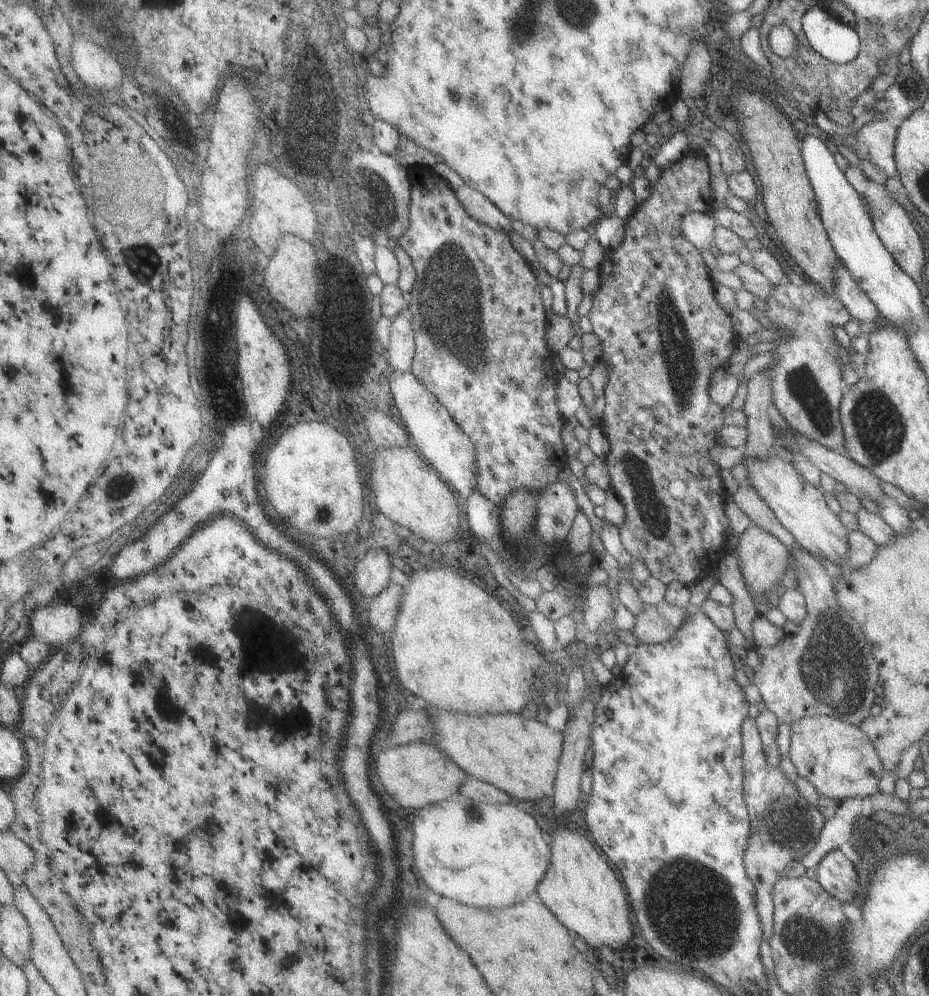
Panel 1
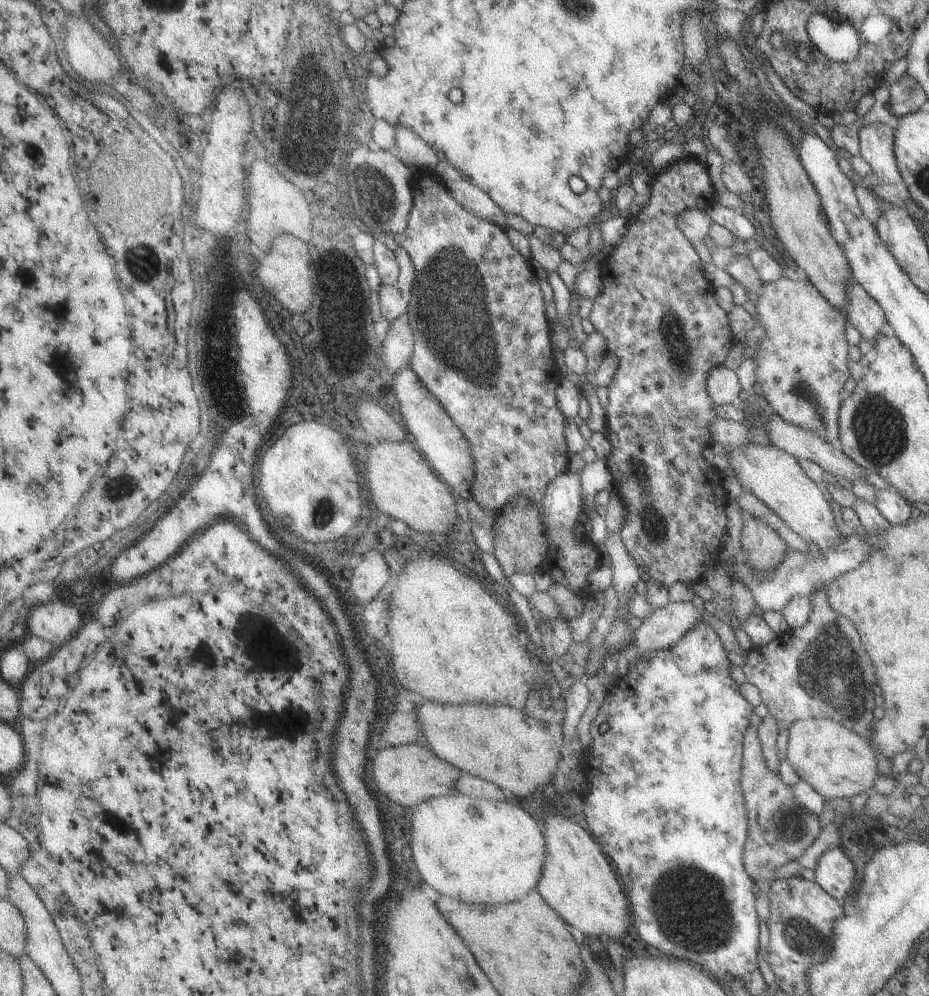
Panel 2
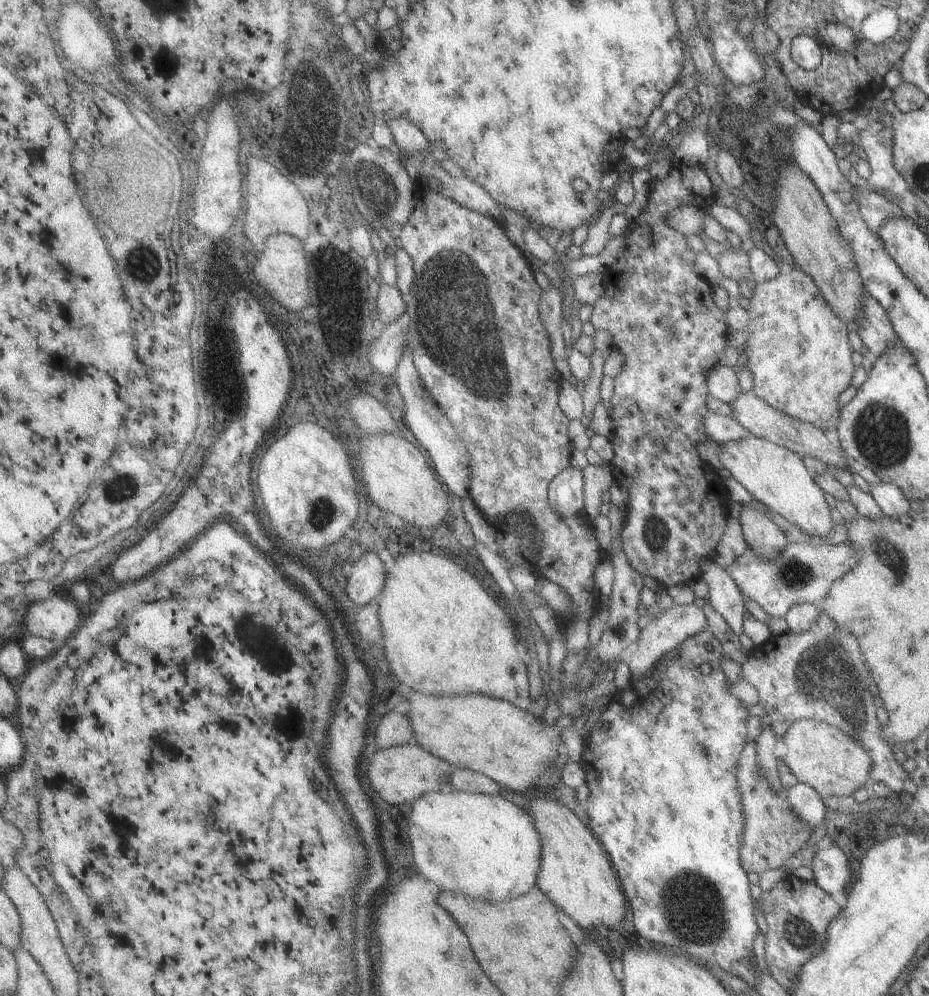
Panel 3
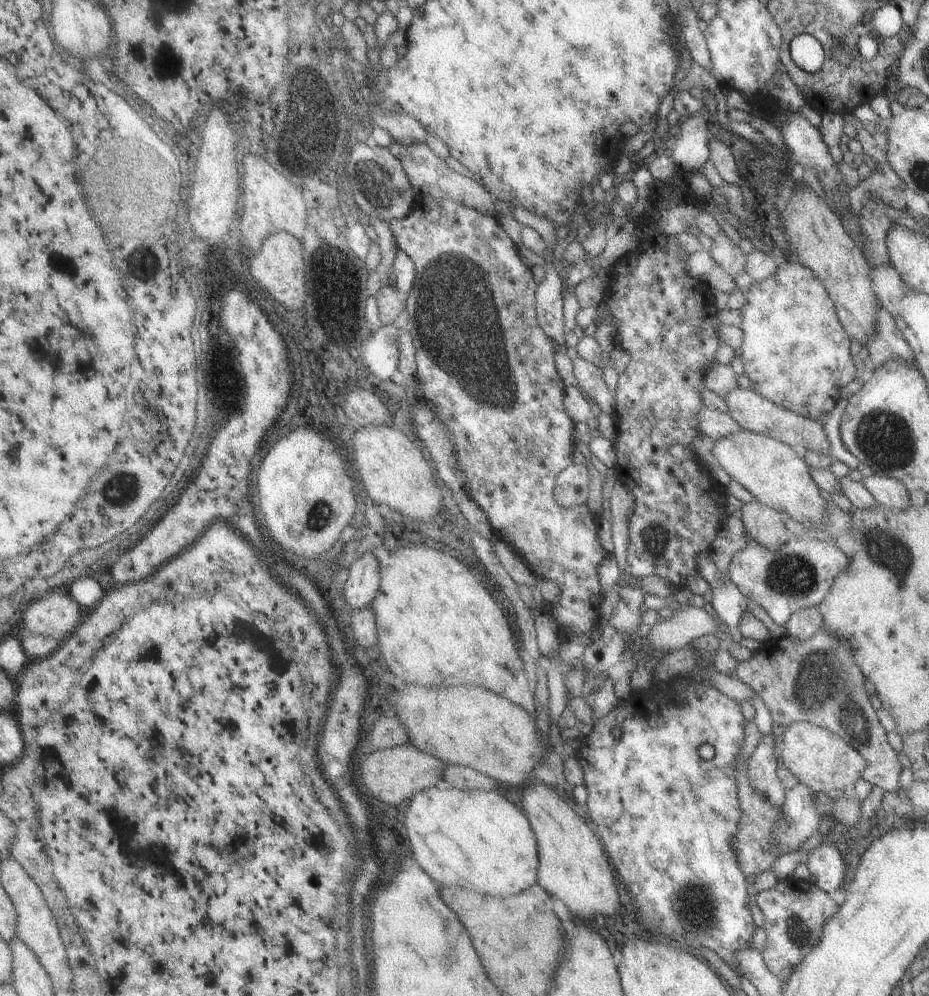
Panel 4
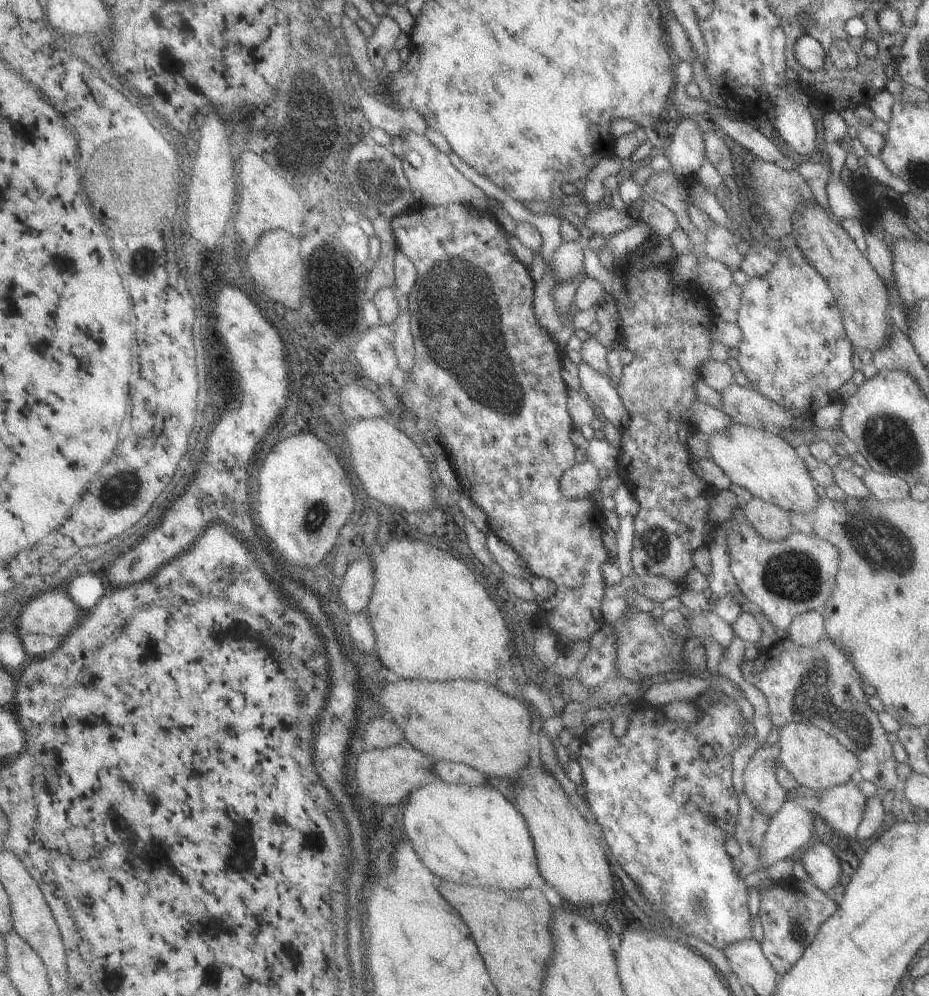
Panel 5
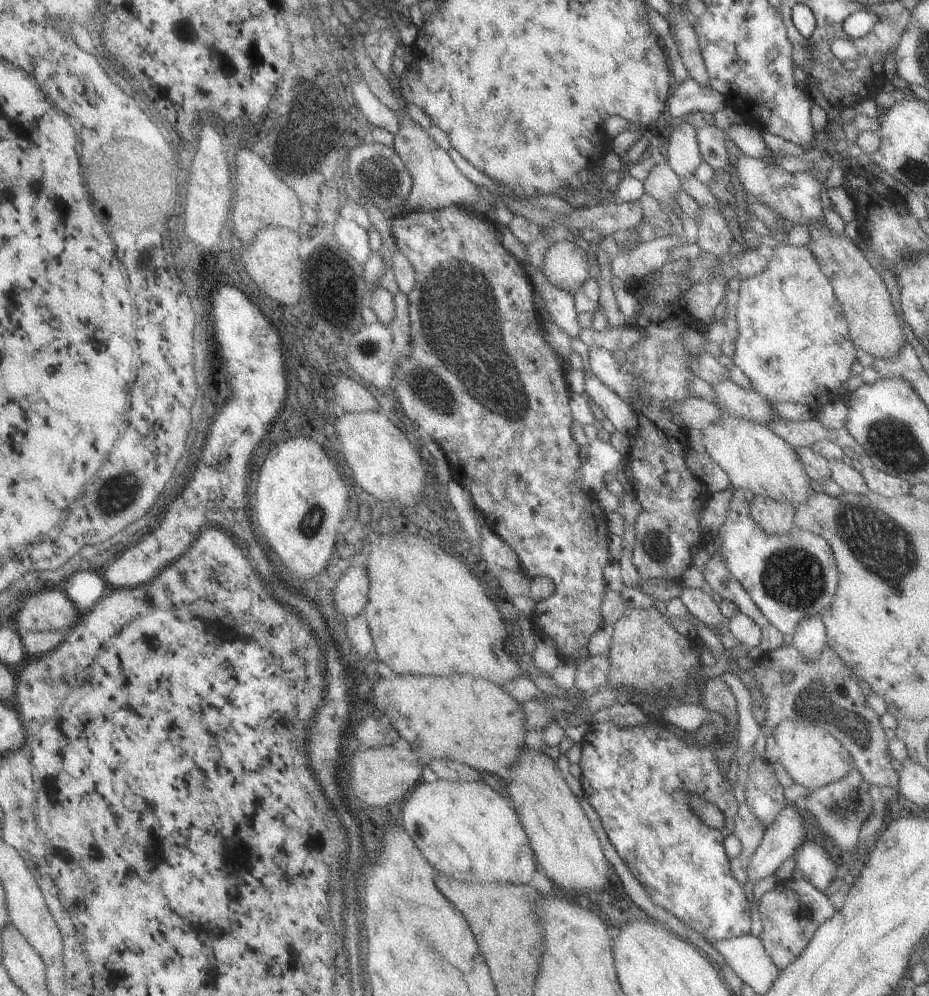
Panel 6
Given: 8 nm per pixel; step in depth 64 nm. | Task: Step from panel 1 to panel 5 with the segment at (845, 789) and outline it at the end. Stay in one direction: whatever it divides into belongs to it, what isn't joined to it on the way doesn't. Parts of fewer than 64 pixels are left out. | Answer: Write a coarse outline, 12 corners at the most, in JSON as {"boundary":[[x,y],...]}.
{"boundary":[[788,722],[776,759],[809,793],[844,784],[860,760],[835,736]]}

